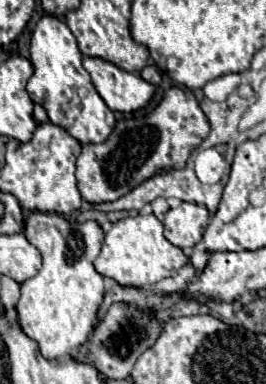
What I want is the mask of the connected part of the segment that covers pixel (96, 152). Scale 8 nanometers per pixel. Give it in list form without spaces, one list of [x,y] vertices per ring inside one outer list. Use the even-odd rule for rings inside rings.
[[[171,87],[157,109],[145,117],[127,117],[117,121],[111,137],[99,145],[83,145],[77,157],[77,187],[81,197],[89,203],[117,201],[139,183],[155,175],[159,167],[183,167],[189,153],[201,145],[209,133],[207,117],[203,115],[195,95],[179,87]]]

